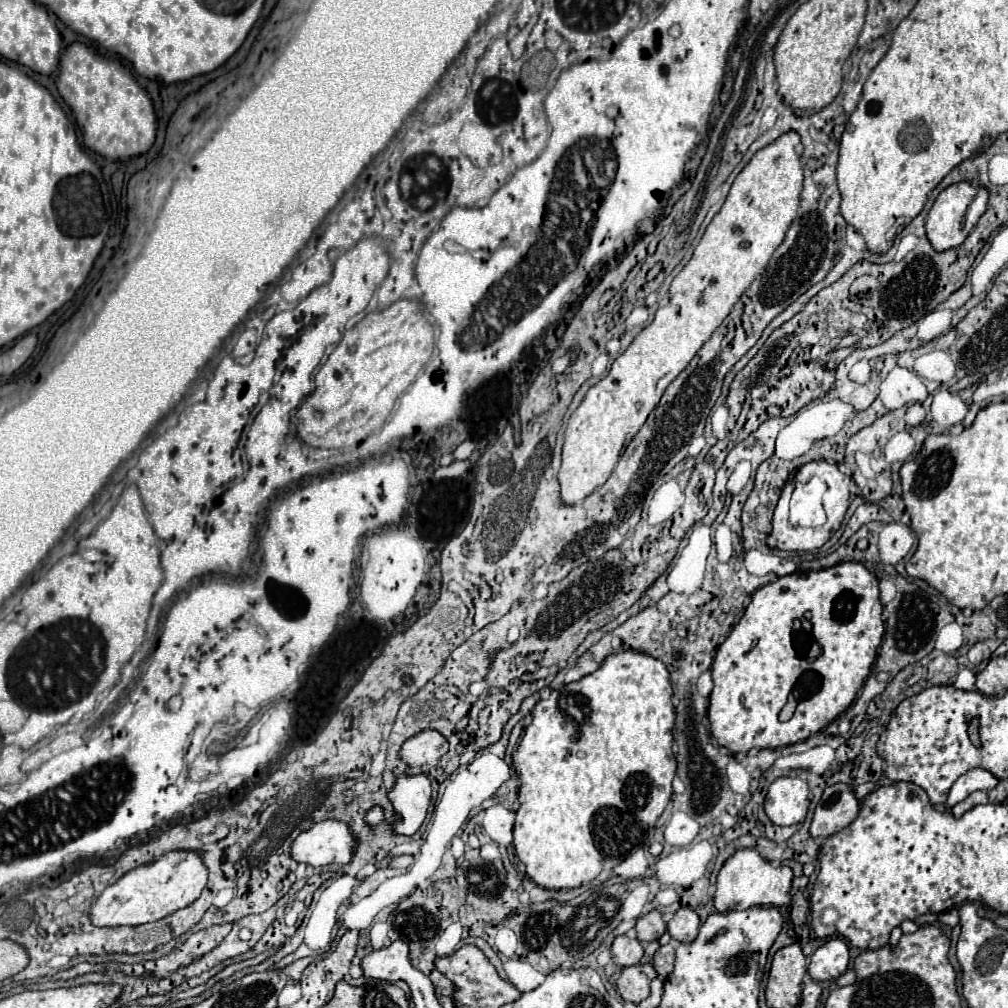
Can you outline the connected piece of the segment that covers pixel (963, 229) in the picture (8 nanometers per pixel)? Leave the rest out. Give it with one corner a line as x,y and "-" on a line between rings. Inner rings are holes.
959,181
959,183
949,185
947,189
943,189
937,195
937,199
929,211
927,223
925,223
931,245
937,251
947,251
951,247
959,247
965,241
967,233
973,229
973,225
979,221
979,217
985,213
987,199
989,199
989,191
985,187
975,187
969,181

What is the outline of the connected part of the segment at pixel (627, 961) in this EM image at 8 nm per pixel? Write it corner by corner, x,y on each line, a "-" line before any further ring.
617,935
611,945
611,959
619,967
637,965
643,957
643,945
637,939
629,939
627,935

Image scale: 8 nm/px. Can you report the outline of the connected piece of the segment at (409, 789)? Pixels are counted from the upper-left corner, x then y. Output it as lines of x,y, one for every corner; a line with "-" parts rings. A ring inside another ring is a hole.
423,773
411,777
401,775
395,787
389,791
389,799
395,811
401,815
395,823
395,833
413,835
427,815
431,801
431,783

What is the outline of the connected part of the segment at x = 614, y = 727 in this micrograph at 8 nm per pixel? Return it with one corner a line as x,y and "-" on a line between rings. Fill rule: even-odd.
623,651
623,653
613,653
603,659
597,671
581,677
575,683
567,683
561,691
551,691
549,699
541,699
533,711
531,711
531,725
525,727
525,733
519,741
519,747
513,753
513,767
515,771
519,769
519,809
515,813
515,827
513,827
513,845
515,845
515,855
517,859
525,865
527,877
537,883
539,887
545,889
571,889
571,887
581,887
587,881
593,881
605,867
613,867
619,861
627,857
627,853
635,847
641,847
647,839
649,833
655,827
657,817
663,813
663,809
671,801
671,781
675,777
675,755
673,755
673,723
675,723
675,709
671,703
673,691
671,691
671,681
669,681
669,671
667,667
649,655
637,653
637,651

